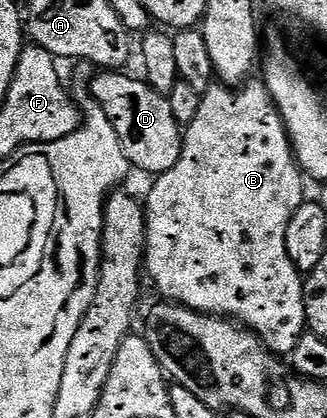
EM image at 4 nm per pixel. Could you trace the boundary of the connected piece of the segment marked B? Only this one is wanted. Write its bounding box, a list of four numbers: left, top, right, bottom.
[144,81,306,357]

